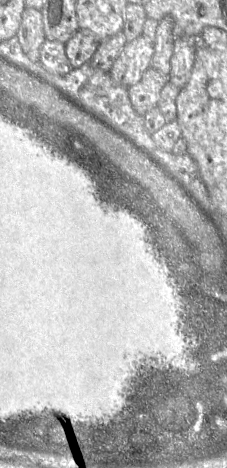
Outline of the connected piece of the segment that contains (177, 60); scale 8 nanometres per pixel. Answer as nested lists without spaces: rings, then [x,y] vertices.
[[[180,37],[174,41],[168,80],[182,89],[188,83],[195,61],[197,38]]]

